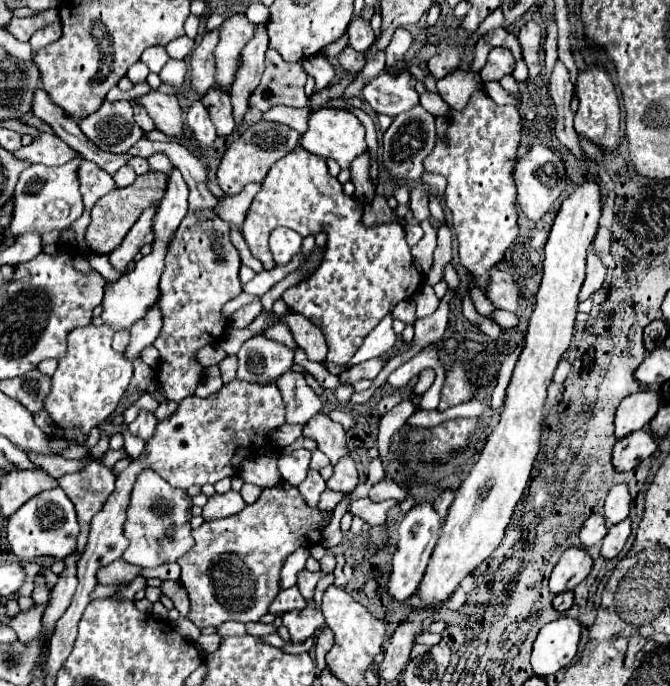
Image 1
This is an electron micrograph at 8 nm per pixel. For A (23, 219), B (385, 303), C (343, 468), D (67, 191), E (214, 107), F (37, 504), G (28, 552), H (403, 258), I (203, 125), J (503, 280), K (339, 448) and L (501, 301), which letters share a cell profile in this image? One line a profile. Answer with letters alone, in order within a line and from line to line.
A D
B H
C
E
F G
I
J L
K

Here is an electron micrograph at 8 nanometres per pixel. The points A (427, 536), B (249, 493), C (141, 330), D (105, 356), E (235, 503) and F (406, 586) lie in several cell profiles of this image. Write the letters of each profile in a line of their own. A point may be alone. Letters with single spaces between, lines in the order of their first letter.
A F
B
C
D
E

